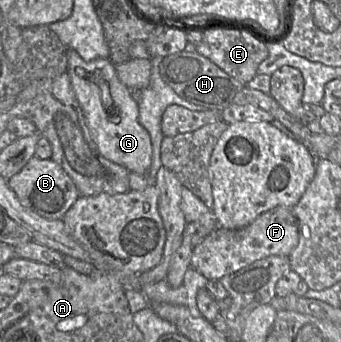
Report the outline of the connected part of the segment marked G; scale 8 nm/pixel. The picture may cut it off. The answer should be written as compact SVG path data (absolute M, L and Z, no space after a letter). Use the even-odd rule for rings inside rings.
M73 49L66 50L67 73L76 99L82 110L90 135L98 150L107 160L126 168L129 172L147 175L152 163L152 144L148 131L139 123L139 106L132 92L119 80L115 66L109 59L84 61ZM88 75L98 75L108 84L109 94L116 114L108 115L102 103L101 88L89 80Z

